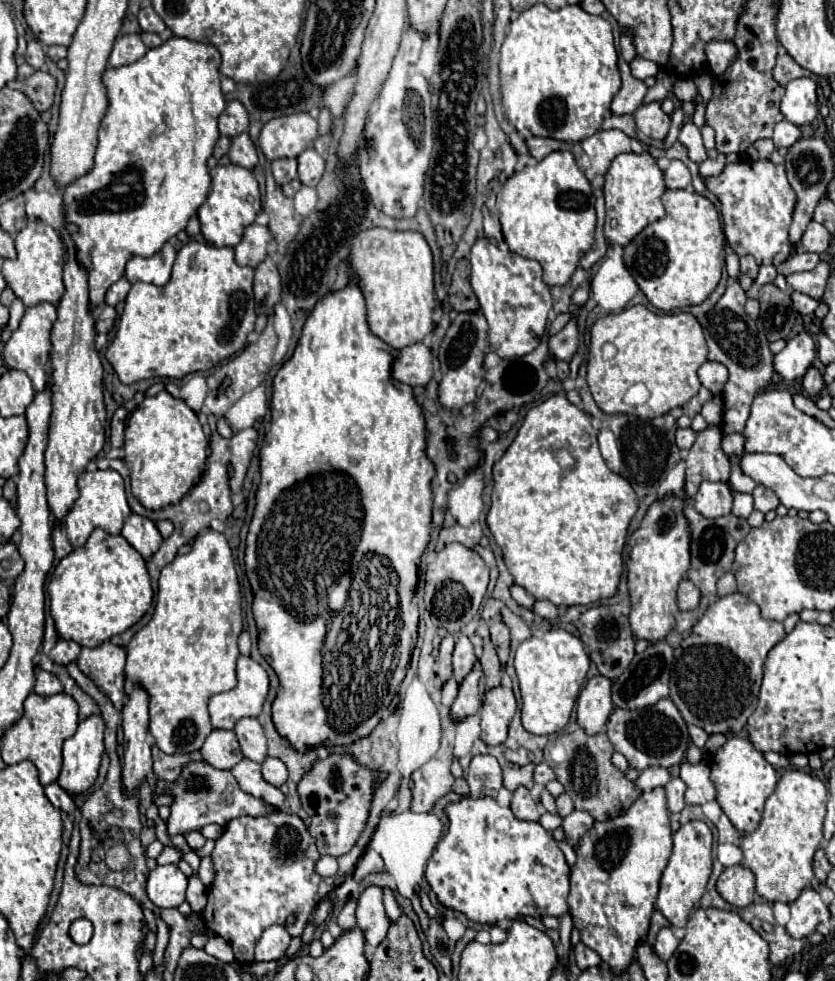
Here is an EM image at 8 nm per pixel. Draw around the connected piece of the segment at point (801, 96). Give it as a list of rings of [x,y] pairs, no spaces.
[[[800,77],[786,85],[786,95],[780,103],[782,115],[794,125],[808,125],[818,115],[816,83],[810,77]]]

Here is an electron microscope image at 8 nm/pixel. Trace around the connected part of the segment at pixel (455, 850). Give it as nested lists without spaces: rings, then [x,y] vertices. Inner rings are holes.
[[[468,795],[456,803],[448,803],[444,813],[450,825],[426,867],[426,881],[444,907],[458,911],[480,925],[498,925],[518,917],[560,917],[568,911],[566,897],[570,893],[570,865],[554,837],[540,823],[516,819],[510,807],[500,807],[492,797],[476,799]],[[498,817],[510,821],[508,831],[496,829]]]

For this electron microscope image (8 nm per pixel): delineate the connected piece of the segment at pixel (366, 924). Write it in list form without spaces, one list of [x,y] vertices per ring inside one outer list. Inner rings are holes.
[[[368,887],[360,899],[356,909],[356,925],[362,931],[366,943],[380,945],[388,933],[390,921],[384,913],[382,905],[382,889],[380,887]]]

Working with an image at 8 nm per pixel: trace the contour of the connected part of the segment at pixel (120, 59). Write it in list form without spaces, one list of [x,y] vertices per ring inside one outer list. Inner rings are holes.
[[[122,35],[116,39],[112,55],[110,55],[110,67],[120,67],[120,65],[128,65],[136,59],[140,59],[146,53],[146,45],[142,43],[140,35]]]

